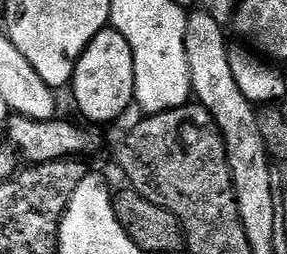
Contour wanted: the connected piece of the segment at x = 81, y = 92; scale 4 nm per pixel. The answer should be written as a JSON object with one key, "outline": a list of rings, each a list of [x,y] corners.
{"outline":[[[115,29],[99,31],[90,41],[90,45],[82,53],[82,57],[76,62],[76,71],[72,74],[70,92],[76,98],[76,107],[92,123],[112,123],[124,110],[133,106],[136,98],[134,89],[134,53],[130,53],[130,45],[122,33]]]}

